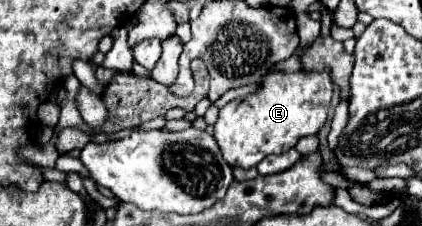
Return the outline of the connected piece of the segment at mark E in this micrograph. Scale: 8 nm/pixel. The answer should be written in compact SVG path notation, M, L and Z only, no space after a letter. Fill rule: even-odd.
M300 69L296 73L272 71L262 79L262 85L254 93L226 103L214 125L214 137L228 165L242 169L256 167L266 155L288 151L300 137L316 135L326 121L332 89L330 69Z

